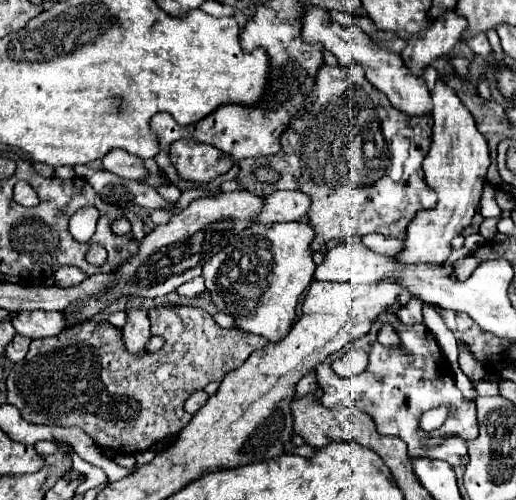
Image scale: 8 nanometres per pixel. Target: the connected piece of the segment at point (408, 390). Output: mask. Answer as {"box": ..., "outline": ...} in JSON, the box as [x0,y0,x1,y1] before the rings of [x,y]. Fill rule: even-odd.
{"box":[317,311,479,467],"outline":[[[385,311],[385,313],[383,313],[383,315],[379,315],[379,319],[377,319],[377,321],[375,321],[375,327],[371,327],[371,331],[369,331],[369,333],[367,333],[367,335],[365,335],[365,337],[363,337],[363,351],[365,351],[365,353],[367,353],[367,355],[369,355],[369,365],[367,365],[367,369],[365,369],[365,371],[363,371],[363,373],[361,373],[361,375],[357,375],[357,377],[353,377],[353,379],[341,379],[341,377],[337,377],[337,375],[335,375],[335,373],[333,373],[333,371],[331,371],[331,361],[323,361],[323,363],[321,363],[321,365],[319,365],[319,367],[317,367],[317,383],[319,383],[319,385],[321,385],[321,389],[323,389],[323,397],[321,397],[321,403],[323,403],[323,407],[357,407],[357,409],[361,409],[361,411],[365,411],[365,413],[367,413],[367,415],[371,415],[371,417],[373,417],[373,421],[375,421],[375,425],[377,425],[377,429],[379,429],[379,433],[383,433],[383,435],[395,435],[395,437],[401,437],[401,439],[403,439],[403,441],[405,441],[405,443],[407,443],[407,447],[409,447],[409,455],[411,455],[411,457],[427,457],[427,459],[443,459],[443,461],[447,461],[447,463],[449,463],[449,465],[453,465],[453,467],[457,467],[457,465],[465,465],[465,463],[467,463],[467,461],[469,461],[469,455],[467,455],[467,441],[471,441],[471,439],[475,439],[475,437],[477,437],[477,435],[479,435],[479,423],[477,423],[477,415],[476,415],[476,406],[475,406],[475,402],[474,402],[474,401],[469,401],[469,402],[467,402],[467,403],[465,403],[465,399],[463,399],[463,395],[461,395],[461,391],[459,391],[459,389],[457,389],[457,385],[455,385],[455,381],[453,381],[453,377],[451,377],[451,371],[449,371],[449,365],[447,365],[447,363],[445,363],[445,357],[443,357],[443,353],[441,353],[441,349],[439,349],[439,343],[437,343],[437,339],[435,339],[435,335],[433,335],[433,333],[431,333],[431,331],[429,331],[429,329],[427,329],[427,325],[425,325],[425,323],[417,323],[417,325],[403,325],[403,323],[401,323],[401,321],[399,321],[399,319],[397,319],[397,315],[395,315],[395,313],[393,313],[393,311]],[[385,321],[391,321],[391,323],[393,323],[393,325],[395,325],[395,329],[397,329],[397,333],[399,333],[399,339],[401,339],[401,347],[385,347],[385,345],[381,345],[381,343],[379,343],[379,341],[377,341],[377,331],[379,331],[379,327],[381,327],[381,325],[383,325],[383,323],[385,323]],[[439,405],[455,405],[455,407],[457,407],[457,410],[456,410],[456,411],[454,411],[454,412],[453,412],[453,413],[451,413],[451,414],[450,414],[450,415],[449,415],[449,417],[447,417],[447,419],[445,419],[445,423],[443,423],[443,425],[441,425],[441,427],[439,427],[439,429],[437,429],[437,431],[433,431],[433,433],[423,433],[423,431],[421,431],[421,429],[419,429],[419,417],[421,417],[421,415],[423,415],[423,413],[425,413],[425,411],[429,411],[429,409],[433,409],[433,407],[439,407]],[[447,433],[457,433],[457,437],[449,437],[449,439],[443,439],[443,437],[445,437],[445,435],[447,435]],[[423,437],[441,437],[441,439],[443,439],[443,441],[441,441],[441,445],[435,445],[435,447],[429,447],[429,449],[427,449],[427,451],[425,451],[425,447],[423,447]]]}

